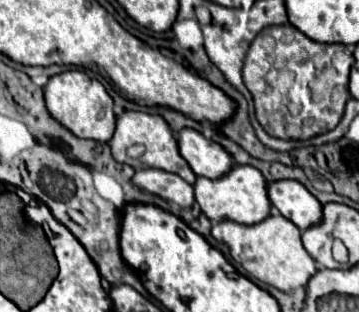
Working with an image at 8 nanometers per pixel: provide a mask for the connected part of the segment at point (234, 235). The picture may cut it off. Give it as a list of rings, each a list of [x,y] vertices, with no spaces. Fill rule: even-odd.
[[[269,215],[257,225],[239,225],[235,221],[221,221],[213,225],[213,237],[227,243],[231,257],[243,265],[259,281],[277,287],[283,293],[291,293],[301,287],[307,289],[309,279],[317,273],[315,259],[305,251],[301,243],[301,231],[283,215]]]

